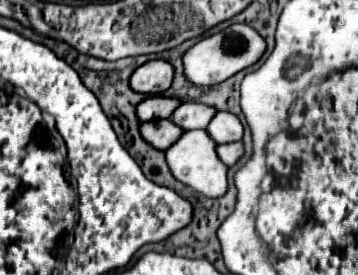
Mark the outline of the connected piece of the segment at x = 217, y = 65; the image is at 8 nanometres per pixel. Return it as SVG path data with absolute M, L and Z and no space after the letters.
M234 23L228 29L206 37L202 41L198 41L194 47L190 47L184 53L184 69L186 69L186 77L200 87L210 87L210 85L218 85L226 79L230 79L232 75L236 75L238 71L254 65L266 51L266 41L250 27L250 25L242 25L242 23Z

